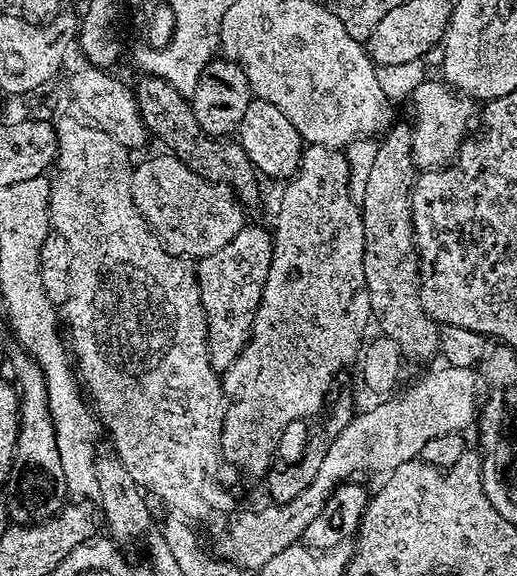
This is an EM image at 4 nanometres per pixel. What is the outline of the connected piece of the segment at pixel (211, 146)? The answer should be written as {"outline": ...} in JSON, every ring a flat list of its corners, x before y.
{"outline":[[143,75,141,79,138,93,136,92,138,113,142,116,147,129,162,139,162,144,166,147,163,149,169,150,177,160,184,162,184,166,188,166,188,170,192,170,192,174,196,174,201,180,219,186,231,184,234,187,233,195,243,205,256,203,258,200,258,188,254,185,256,173,253,168,246,165,247,159,242,145,237,142,231,144,217,142,215,139,195,134,198,132,198,123,194,111,190,108,189,99,169,84,163,76]]}

